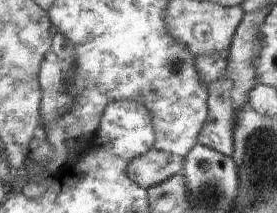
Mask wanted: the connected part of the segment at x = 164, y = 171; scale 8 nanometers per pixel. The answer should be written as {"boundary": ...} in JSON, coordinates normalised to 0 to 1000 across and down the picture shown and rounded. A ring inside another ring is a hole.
{"boundary":[[[545,685],[523,723],[502,728],[462,770],[458,822],[531,887],[653,812],[661,784],[664,742]]]}

